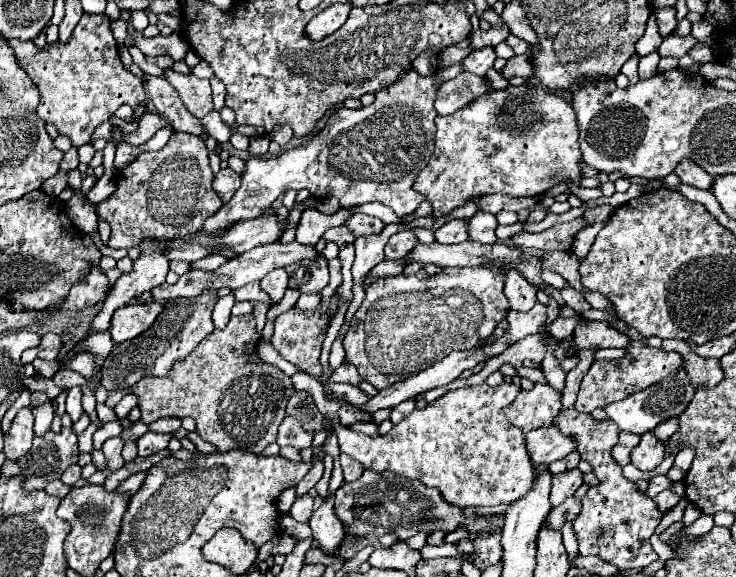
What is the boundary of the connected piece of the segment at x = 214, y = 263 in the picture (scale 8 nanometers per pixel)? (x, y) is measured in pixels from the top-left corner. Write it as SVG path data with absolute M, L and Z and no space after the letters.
M214 254L214 256L206 256L206 258L198 260L198 262L194 262L194 264L192 264L192 268L200 268L200 270L216 270L216 268L218 268L218 266L222 266L224 262L226 262L226 258L224 258L224 256Z

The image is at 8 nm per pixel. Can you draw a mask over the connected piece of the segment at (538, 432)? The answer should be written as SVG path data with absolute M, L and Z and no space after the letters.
M555 425L531 430L526 434L532 464L552 464L576 450L574 440L564 436Z

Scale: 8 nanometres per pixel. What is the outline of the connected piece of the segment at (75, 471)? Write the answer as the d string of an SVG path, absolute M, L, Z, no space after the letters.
M72 464L72 466L68 466L66 468L66 472L62 474L62 478L60 478L66 486L72 486L72 484L76 484L78 480L80 480L80 466L78 464Z

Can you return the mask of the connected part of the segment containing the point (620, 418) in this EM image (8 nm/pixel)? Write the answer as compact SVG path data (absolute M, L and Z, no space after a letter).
M682 368L682 372L676 372L674 376L668 376L666 380L642 390L642 392L634 392L624 400L618 400L614 404L610 404L606 408L608 416L612 422L618 424L620 430L632 432L632 434L646 434L652 432L660 422L668 420L668 418L678 418L690 404L690 400L694 398L696 388L692 386L692 382L688 380L688 372L686 368Z

